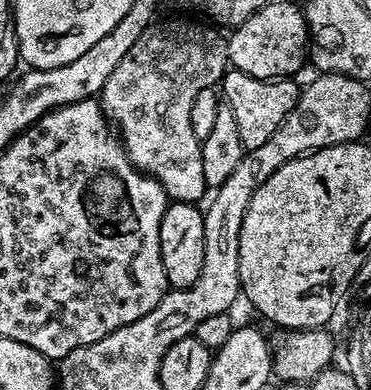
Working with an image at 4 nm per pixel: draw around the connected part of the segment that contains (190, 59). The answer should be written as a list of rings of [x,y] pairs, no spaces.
[[[168,20],[165,24],[161,22],[153,23],[151,28],[142,34],[142,38],[138,38],[138,42],[134,42],[134,47],[130,49],[130,54],[126,54],[126,58],[122,58],[122,62],[118,62],[118,67],[114,69],[114,74],[110,74],[110,78],[106,78],[106,86],[101,90],[98,97],[100,107],[104,109],[104,115],[109,121],[116,120],[115,127],[118,129],[118,135],[123,143],[128,161],[135,168],[139,168],[146,176],[153,176],[164,188],[164,193],[167,194],[169,201],[179,202],[181,204],[196,204],[205,199],[204,192],[209,191],[208,183],[206,182],[206,174],[202,174],[202,150],[200,149],[199,138],[194,134],[194,130],[190,126],[190,106],[194,106],[194,98],[198,98],[198,94],[202,90],[219,85],[223,81],[224,73],[229,67],[230,61],[228,58],[228,41],[222,35],[219,36],[215,32],[215,27],[207,28],[204,24],[195,24],[192,20]]]

